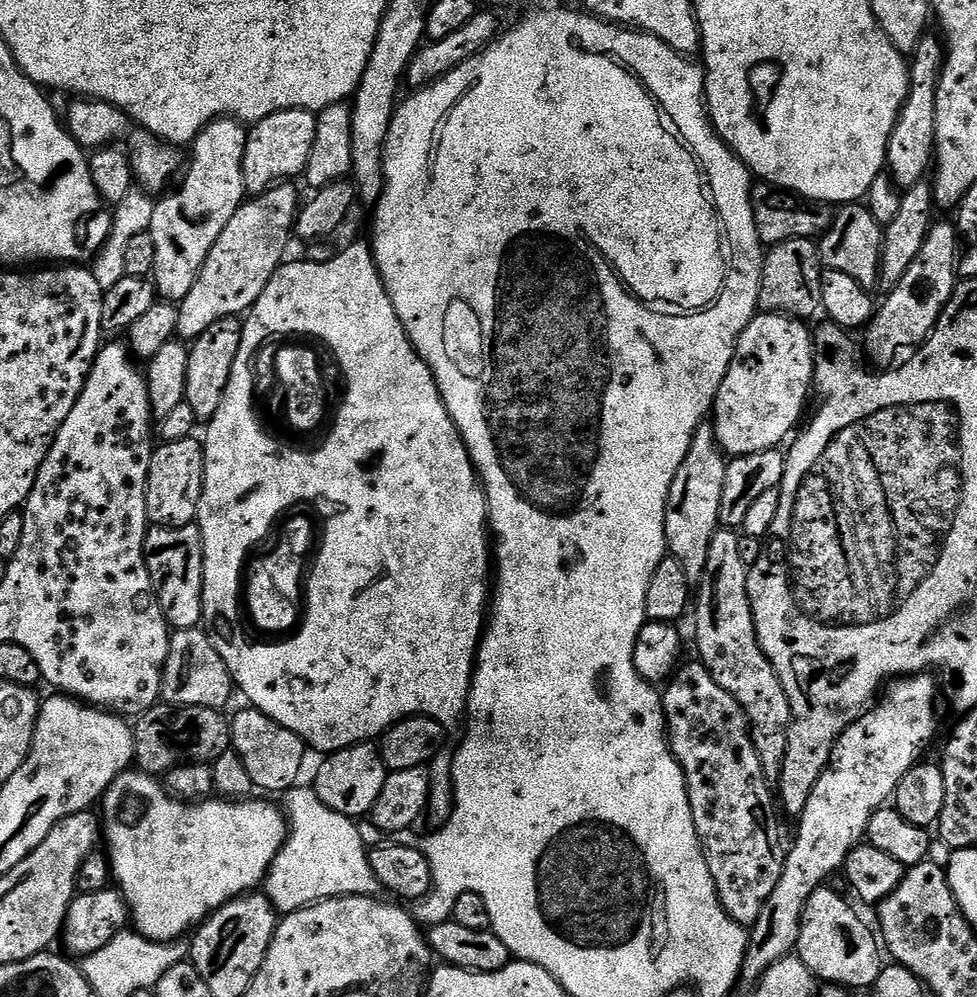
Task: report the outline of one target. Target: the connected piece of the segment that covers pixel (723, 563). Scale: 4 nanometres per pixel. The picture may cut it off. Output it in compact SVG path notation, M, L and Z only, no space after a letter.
M720 528L710 542L710 554L706 554L706 570L698 582L694 592L694 612L696 608L696 648L700 651L698 660L706 670L742 706L748 719L748 726L754 742L754 750L758 750L758 762L762 762L762 770L770 782L779 781L782 766L788 753L788 731L792 729L792 711L786 690L774 670L774 666L766 658L762 646L758 642L758 634L754 626L754 614L748 597L748 569L742 562L738 551L741 533L731 528Z

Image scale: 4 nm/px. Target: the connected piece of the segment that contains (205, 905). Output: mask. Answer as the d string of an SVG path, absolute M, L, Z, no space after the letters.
M129 770L116 777L108 791L102 797L104 812L102 811L102 840L108 843L106 855L108 863L112 866L112 880L124 903L128 905L131 923L139 935L145 936L148 940L159 940L171 942L181 939L185 934L191 933L194 926L199 926L220 909L223 904L229 904L231 900L237 900L239 896L251 893L259 889L264 883L264 878L270 870L274 858L282 850L284 840L288 837L288 822L285 813L279 807L267 804L264 800L257 798L245 798L242 800L230 800L227 798L205 798L199 802L185 802L172 795L163 783L160 784L155 775L139 770Z

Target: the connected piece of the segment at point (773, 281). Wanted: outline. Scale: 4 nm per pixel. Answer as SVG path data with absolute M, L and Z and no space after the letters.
M815 239L787 240L771 245L764 257L760 283L759 311L778 312L781 316L795 316L797 320L811 321L811 316L822 309L822 265Z

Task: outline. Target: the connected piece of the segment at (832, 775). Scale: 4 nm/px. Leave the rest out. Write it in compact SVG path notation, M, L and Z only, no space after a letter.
M913 674L893 679L883 689L879 699L836 741L836 746L832 749L831 765L825 768L818 782L814 782L814 790L810 790L810 798L806 798L806 806L798 817L797 824L800 825L796 828L796 841L787 849L782 878L778 878L778 886L774 886L770 902L762 906L758 922L751 925L742 973L745 981L759 981L767 968L795 953L802 914L806 910L806 902L810 902L810 894L814 894L814 890L818 890L825 882L831 881L828 879L835 872L837 875L843 869L850 850L854 850L865 839L870 818L895 797L900 779L923 757L920 755L923 754L924 747L931 742L932 735L936 732L936 684L930 677L928 674Z

